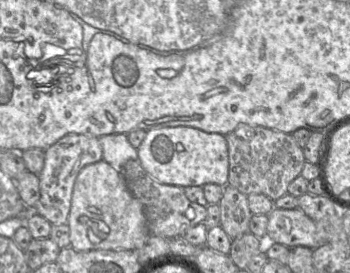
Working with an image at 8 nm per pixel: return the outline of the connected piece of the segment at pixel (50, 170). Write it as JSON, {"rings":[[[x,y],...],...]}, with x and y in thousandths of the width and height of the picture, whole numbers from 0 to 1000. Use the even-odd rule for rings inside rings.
{"rings":[[[191,491],[137,538],[126,564],[126,604],[109,641],[114,725],[100,747],[100,773],[149,824],[191,821],[217,652],[234,615],[294,586],[291,538],[269,495]]]}

